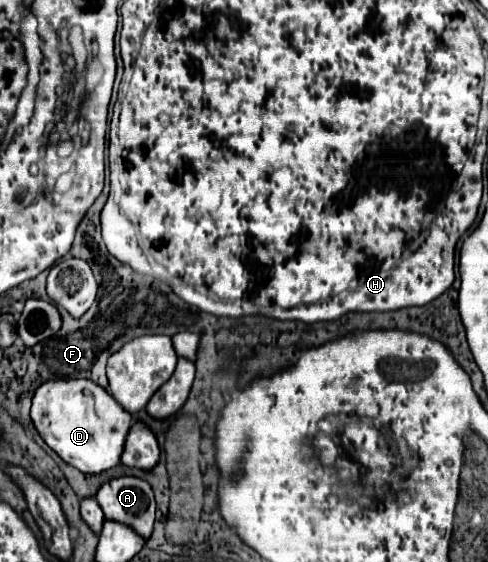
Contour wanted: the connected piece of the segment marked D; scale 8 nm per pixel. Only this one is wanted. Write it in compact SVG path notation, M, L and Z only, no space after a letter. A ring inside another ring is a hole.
M69 379L45 381L37 387L31 405L31 421L41 439L65 463L83 473L101 473L119 463L133 417L119 407L109 389L103 389L89 379Z

